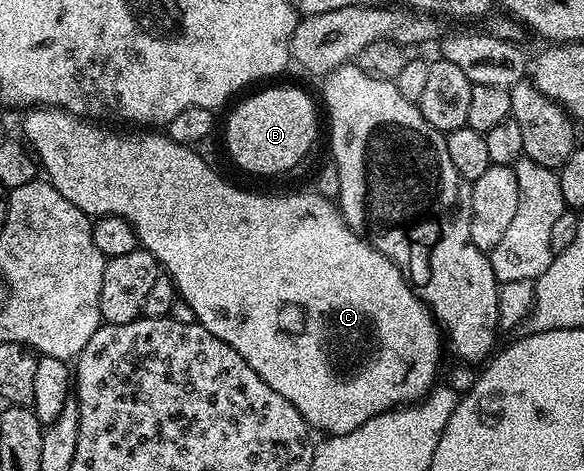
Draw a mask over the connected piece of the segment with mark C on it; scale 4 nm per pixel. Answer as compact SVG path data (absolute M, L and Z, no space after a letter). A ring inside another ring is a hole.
M35 106L25 113L22 120L22 132L25 143L32 149L45 179L72 206L86 213L91 218L100 216L119 216L127 220L136 230L138 243L146 251L154 255L165 275L170 277L179 297L188 302L194 311L194 319L204 326L220 342L228 342L280 398L288 398L292 406L306 419L311 429L322 431L322 434L339 436L348 434L368 422L381 412L389 412L393 408L403 405L413 405L421 400L438 379L438 363L444 352L444 333L429 308L422 303L422 299L414 293L414 289L402 275L401 270L384 254L380 254L366 240L360 239L346 224L339 205L333 199L326 199L314 190L309 192L294 192L291 196L257 196L254 192L241 192L233 188L222 176L217 176L200 157L193 147L172 142L170 137L160 134L157 140L126 140L122 132L103 132L103 125L91 122L83 117L74 116L71 112L63 112L60 108L43 108Z

